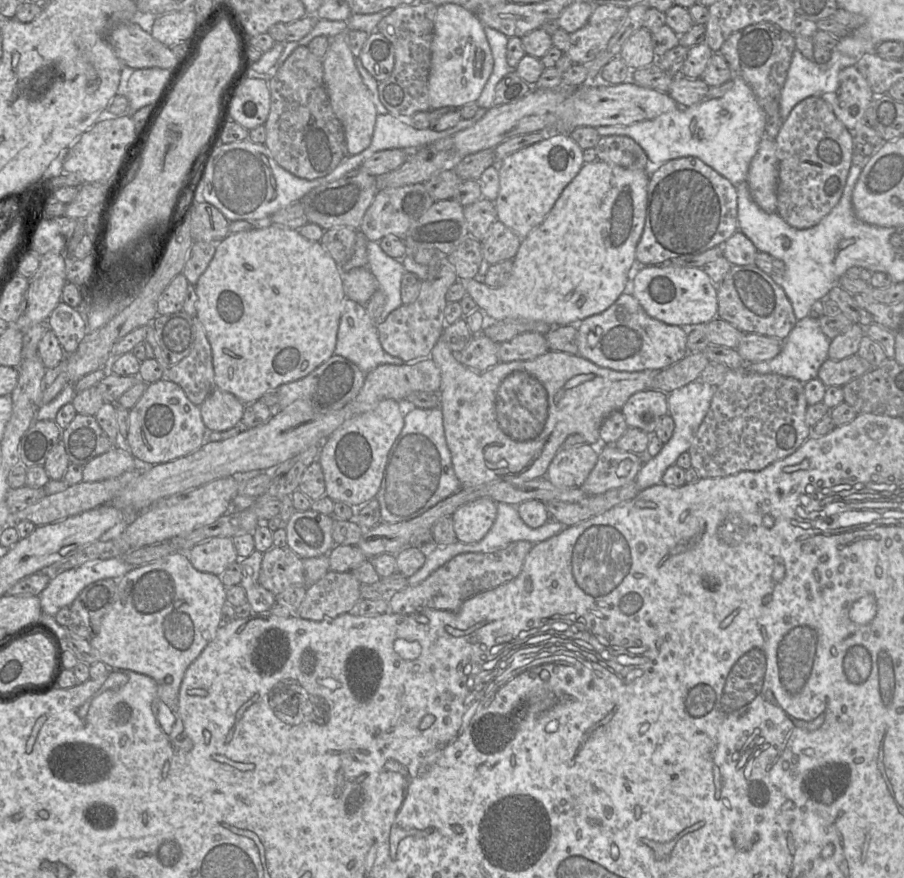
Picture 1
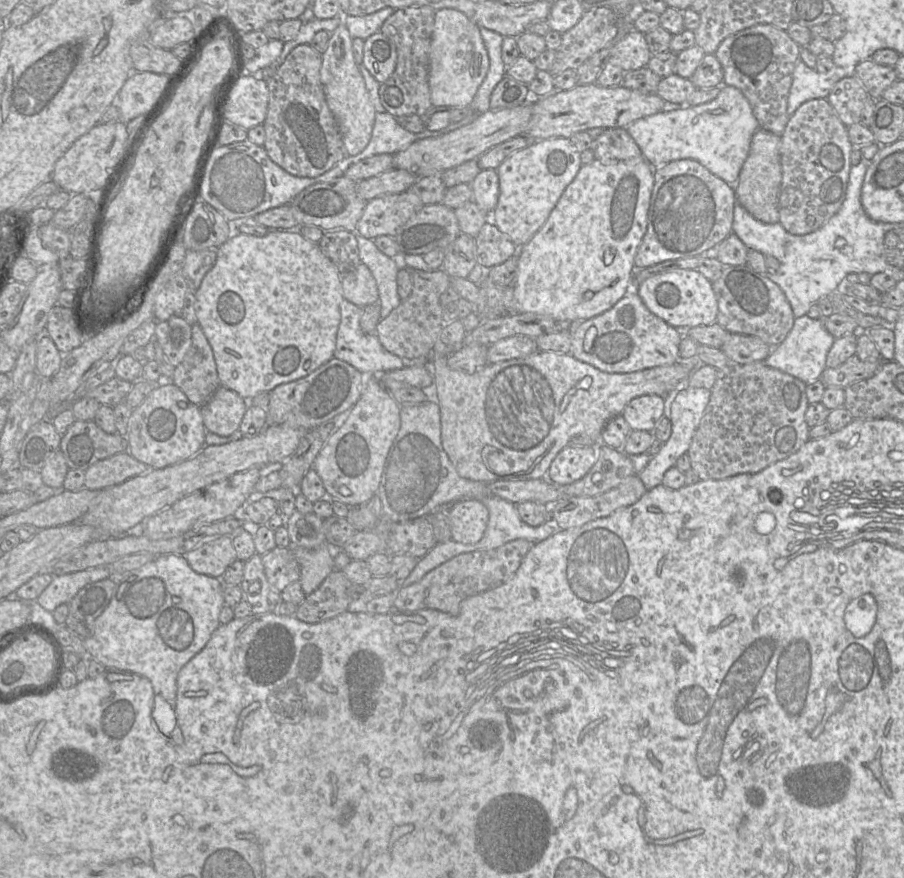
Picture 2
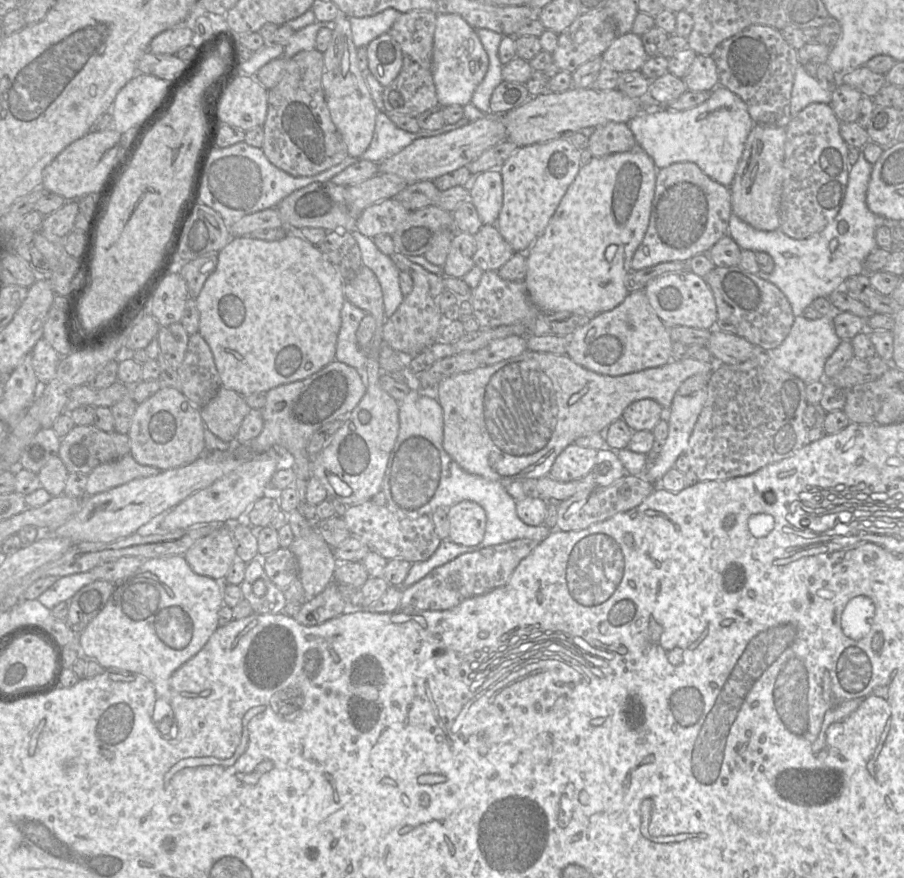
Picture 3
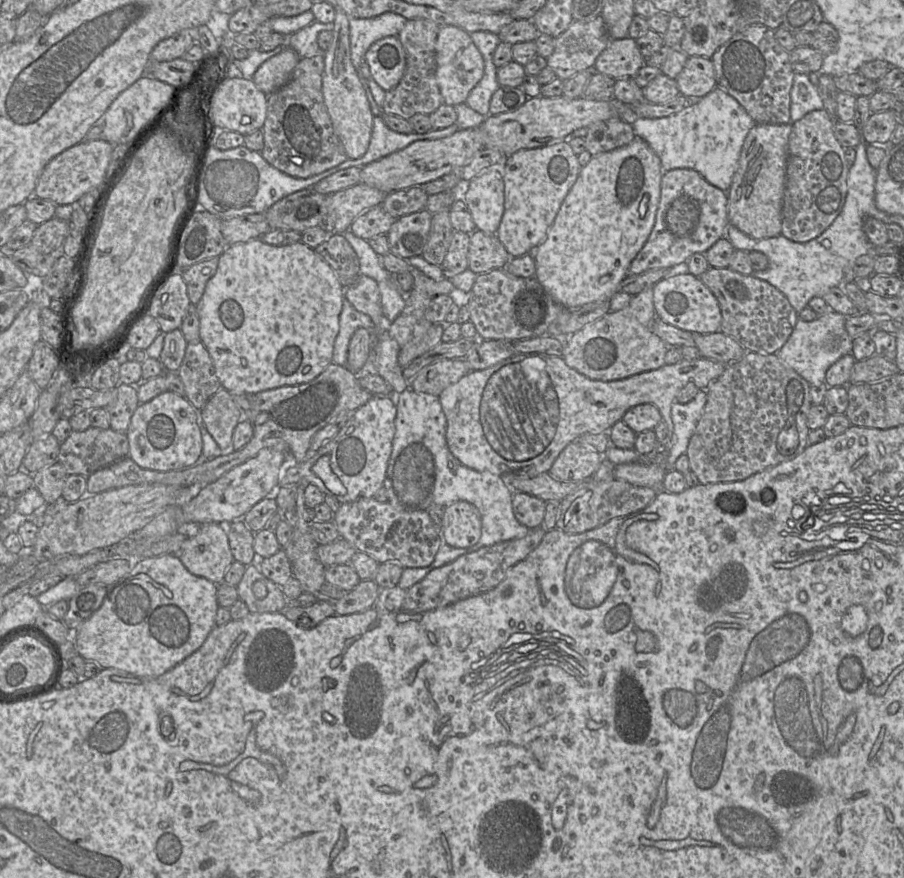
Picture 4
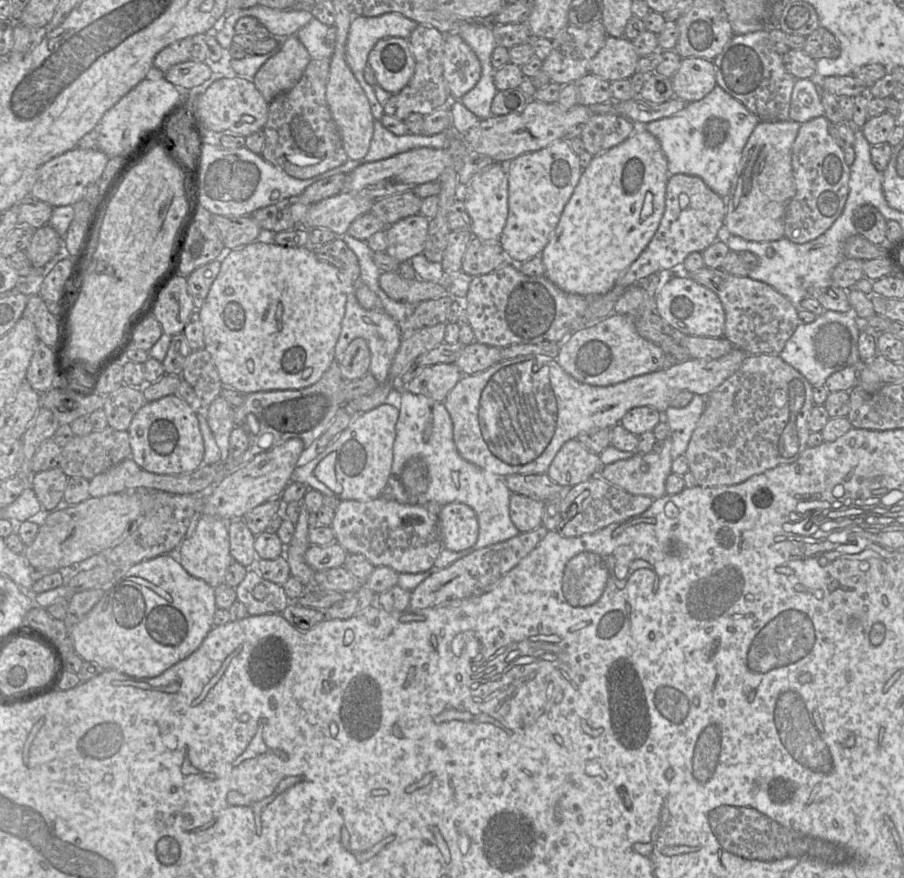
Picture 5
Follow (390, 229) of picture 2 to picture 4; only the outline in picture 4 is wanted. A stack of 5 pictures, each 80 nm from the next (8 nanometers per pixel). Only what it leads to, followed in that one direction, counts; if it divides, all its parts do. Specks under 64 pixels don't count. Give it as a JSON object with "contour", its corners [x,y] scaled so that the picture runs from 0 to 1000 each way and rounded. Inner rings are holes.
{"contour":[[[417,233],[399,243],[386,261],[394,269],[409,273],[418,268],[428,268],[437,252],[423,233]]]}

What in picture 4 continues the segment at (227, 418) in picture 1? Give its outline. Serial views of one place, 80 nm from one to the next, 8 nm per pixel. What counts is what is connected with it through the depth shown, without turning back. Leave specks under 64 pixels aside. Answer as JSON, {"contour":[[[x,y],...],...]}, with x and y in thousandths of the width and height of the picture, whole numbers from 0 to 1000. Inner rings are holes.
{"contour":[[[243,442],[222,466],[221,475],[242,509],[246,513],[258,513],[259,490],[269,476],[269,468],[258,451]]]}

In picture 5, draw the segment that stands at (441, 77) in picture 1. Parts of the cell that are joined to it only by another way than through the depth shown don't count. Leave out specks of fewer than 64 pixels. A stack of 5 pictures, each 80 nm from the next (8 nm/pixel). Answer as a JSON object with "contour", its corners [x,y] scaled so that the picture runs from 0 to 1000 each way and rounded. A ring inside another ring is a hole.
{"contour":[[[492,39],[490,87],[499,114],[509,114],[530,92],[532,72],[521,54],[506,39]]]}

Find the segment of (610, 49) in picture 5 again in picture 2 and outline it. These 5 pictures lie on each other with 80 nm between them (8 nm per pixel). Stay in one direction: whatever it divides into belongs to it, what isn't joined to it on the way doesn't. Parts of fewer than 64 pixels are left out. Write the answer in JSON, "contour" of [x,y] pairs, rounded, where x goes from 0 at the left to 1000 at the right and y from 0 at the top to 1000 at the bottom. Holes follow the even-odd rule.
{"contour":[[[705,34],[687,36],[687,41],[676,49],[679,49],[679,54],[673,72],[686,75],[691,82],[716,76],[721,65],[713,39]]]}

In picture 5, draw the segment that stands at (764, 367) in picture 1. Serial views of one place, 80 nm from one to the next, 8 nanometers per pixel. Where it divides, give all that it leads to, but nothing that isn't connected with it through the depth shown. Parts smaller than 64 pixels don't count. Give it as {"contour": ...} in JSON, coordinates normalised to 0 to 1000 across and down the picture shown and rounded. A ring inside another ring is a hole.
{"contour":[[[915,353],[902,366],[884,369],[862,405],[884,423],[899,441],[909,440],[919,426],[935,418],[950,417],[950,380],[948,363],[944,356]]]}

